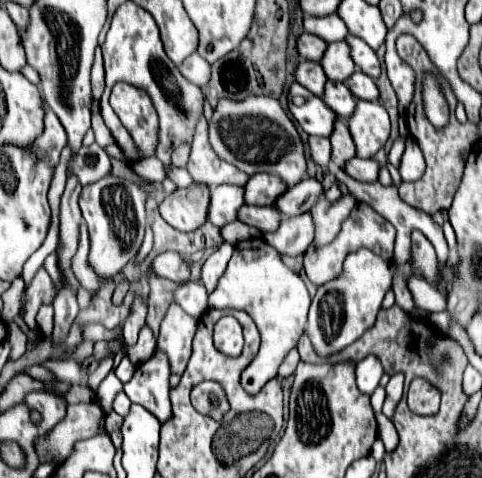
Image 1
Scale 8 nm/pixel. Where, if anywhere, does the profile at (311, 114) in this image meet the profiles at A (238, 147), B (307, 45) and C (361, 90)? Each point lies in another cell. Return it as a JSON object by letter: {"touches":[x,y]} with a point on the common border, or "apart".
{"A":{"touches":[290,117]},"B":"apart","C":"apart"}

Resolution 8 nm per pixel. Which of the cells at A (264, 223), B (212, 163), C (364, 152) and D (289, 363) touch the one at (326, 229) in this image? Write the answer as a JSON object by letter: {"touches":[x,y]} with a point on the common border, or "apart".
{"A":"apart","B":"apart","C":"apart","D":"apart"}

